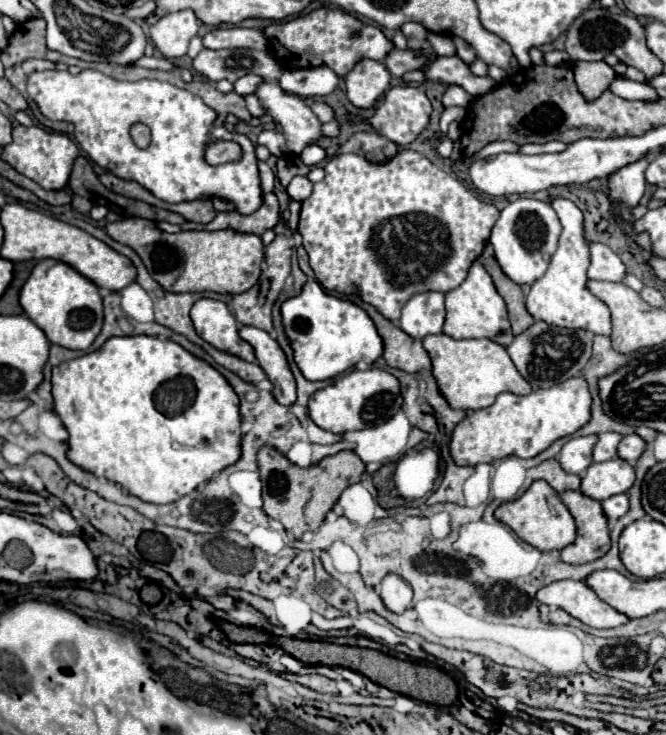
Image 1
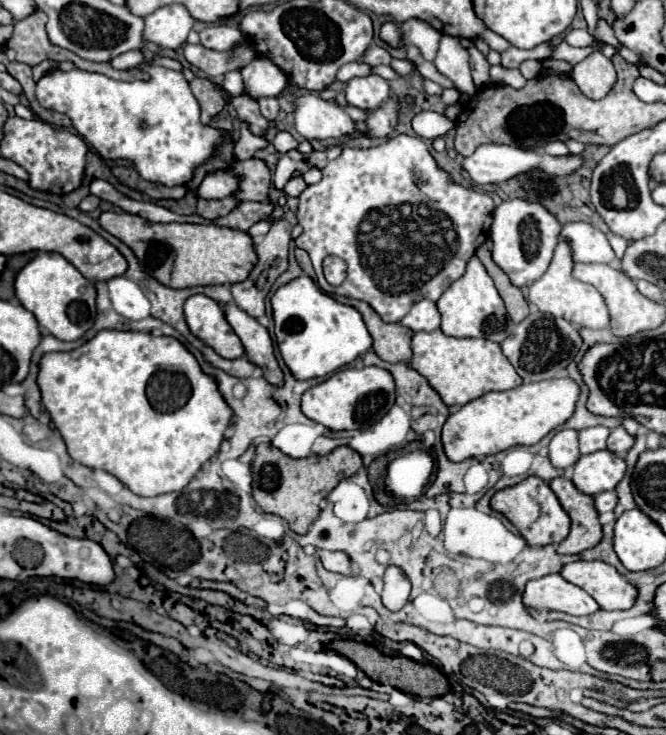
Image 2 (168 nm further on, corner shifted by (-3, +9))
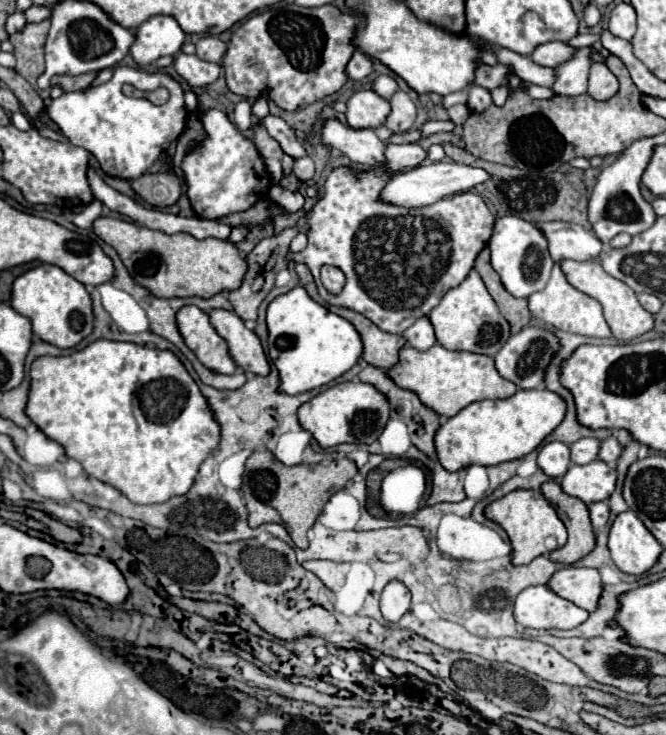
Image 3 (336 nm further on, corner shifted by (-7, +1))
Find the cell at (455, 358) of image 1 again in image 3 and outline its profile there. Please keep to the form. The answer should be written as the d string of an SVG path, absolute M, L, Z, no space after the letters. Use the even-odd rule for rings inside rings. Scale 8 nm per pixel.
M405 345L399 351L399 367L387 369L387 377L403 389L409 389L417 393L419 401L435 411L437 415L453 417L463 407L467 407L473 401L483 399L507 399L517 391L517 385L503 379L491 357L467 353L467 351L449 351L441 345L433 345L429 351L417 351L409 345Z

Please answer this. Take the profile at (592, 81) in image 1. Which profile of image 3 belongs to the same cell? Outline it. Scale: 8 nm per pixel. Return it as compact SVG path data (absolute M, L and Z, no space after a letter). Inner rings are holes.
M593 63L589 73L589 89L587 93L597 101L611 99L619 89L617 77L607 69L605 63Z

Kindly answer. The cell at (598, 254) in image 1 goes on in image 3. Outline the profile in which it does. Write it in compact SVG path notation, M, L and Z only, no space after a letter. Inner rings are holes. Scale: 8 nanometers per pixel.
M551 221L551 223L535 223L535 225L543 231L553 261L561 261L561 259L595 261L603 249L595 233L587 231L577 223Z

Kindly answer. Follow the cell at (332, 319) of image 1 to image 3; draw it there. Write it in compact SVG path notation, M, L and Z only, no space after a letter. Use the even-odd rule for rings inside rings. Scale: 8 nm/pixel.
M303 287L275 297L267 307L267 347L279 371L279 391L287 395L319 389L347 373L361 357L363 343L355 327L315 303Z

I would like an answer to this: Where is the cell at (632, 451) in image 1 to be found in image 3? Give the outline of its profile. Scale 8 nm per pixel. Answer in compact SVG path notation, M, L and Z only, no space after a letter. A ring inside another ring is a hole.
M607 437L601 441L601 447L599 447L599 459L605 461L607 465L615 465L615 461L619 459L623 447L619 445L619 441L615 437Z

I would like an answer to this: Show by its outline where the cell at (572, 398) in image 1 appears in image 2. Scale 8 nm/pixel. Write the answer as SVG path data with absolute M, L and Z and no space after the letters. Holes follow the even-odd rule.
M571 379L523 383L509 391L491 391L453 411L443 425L443 447L451 461L493 455L513 445L535 445L549 431L567 423L579 399L579 385Z

